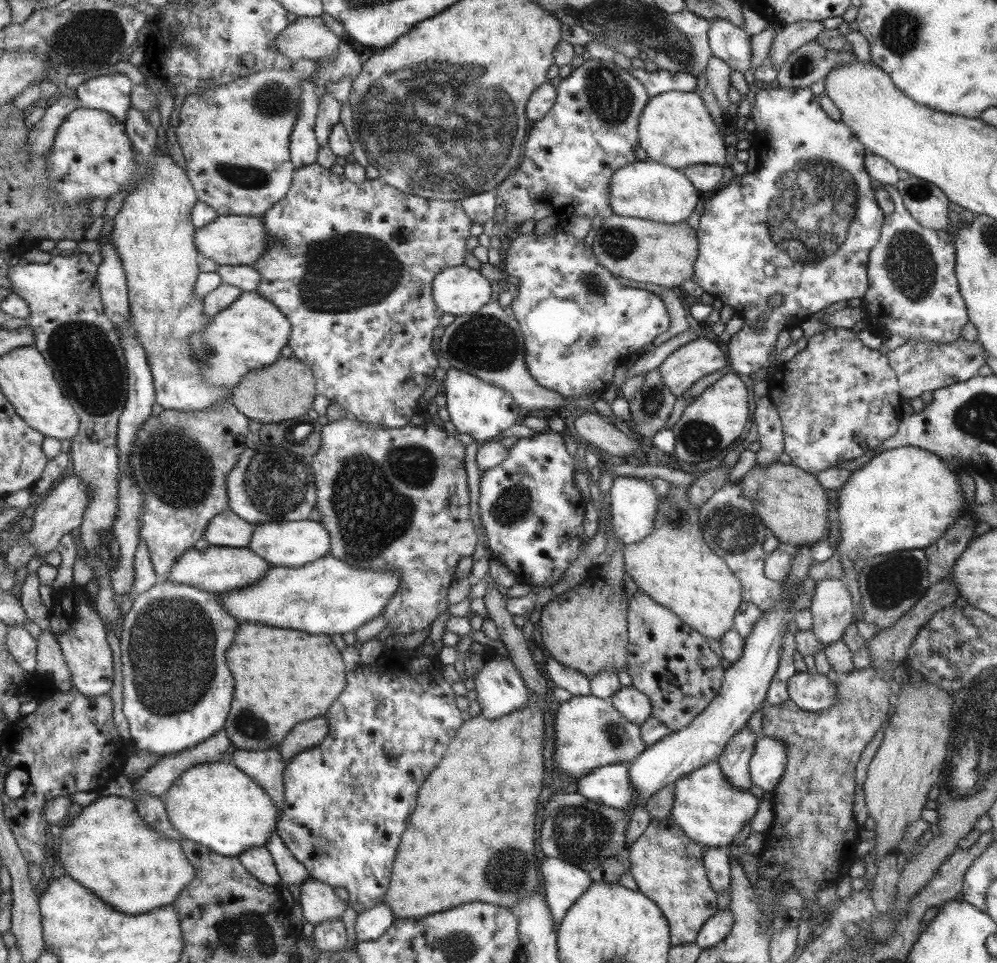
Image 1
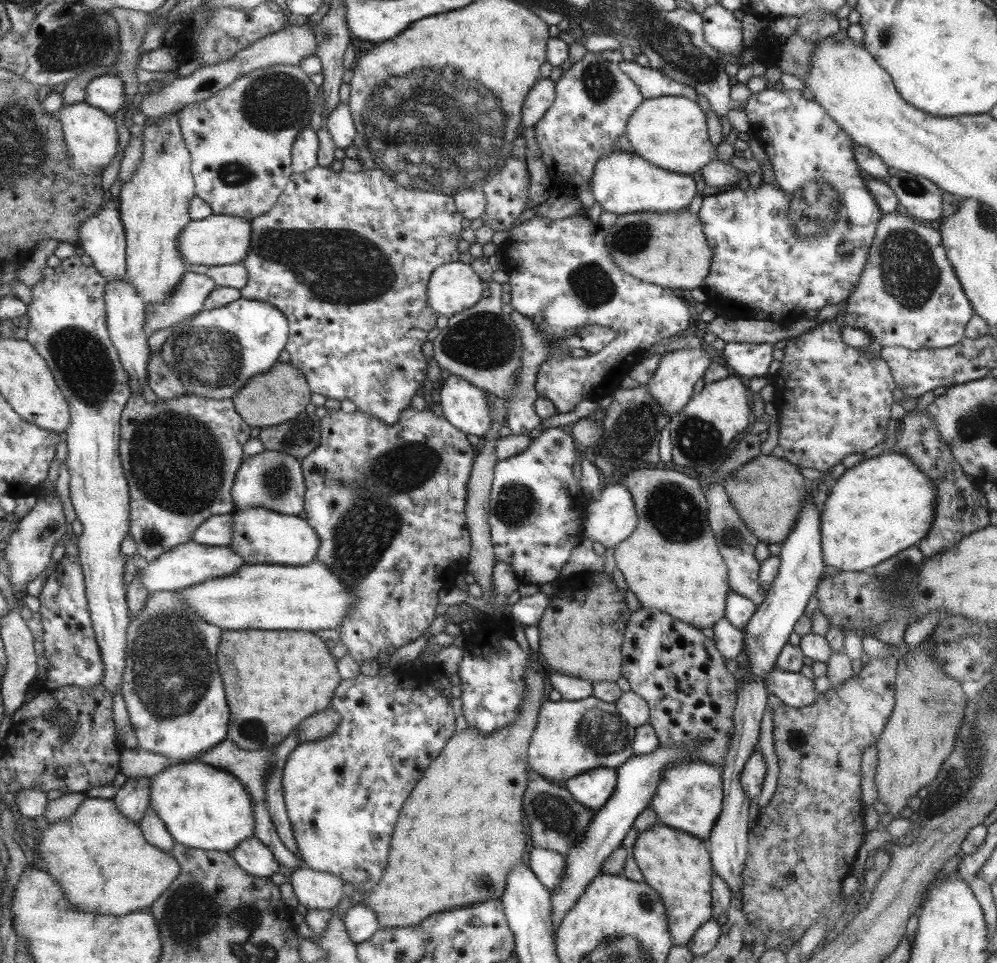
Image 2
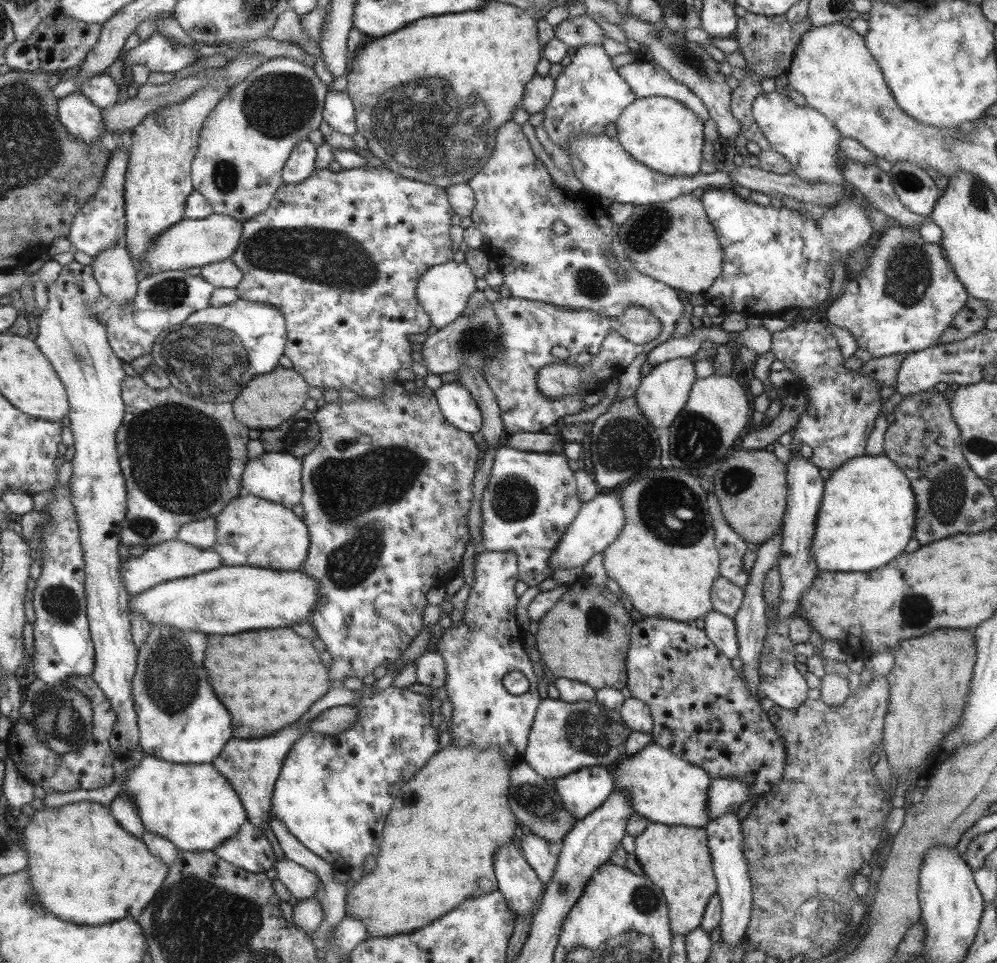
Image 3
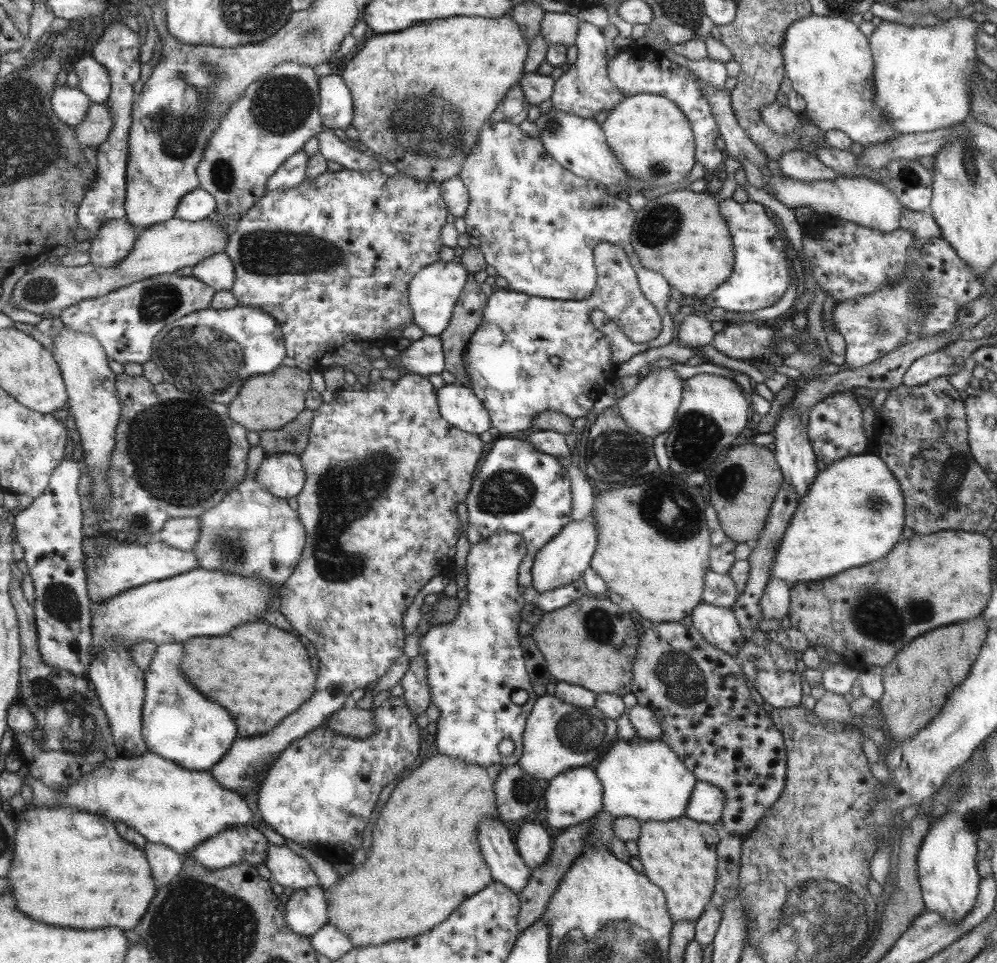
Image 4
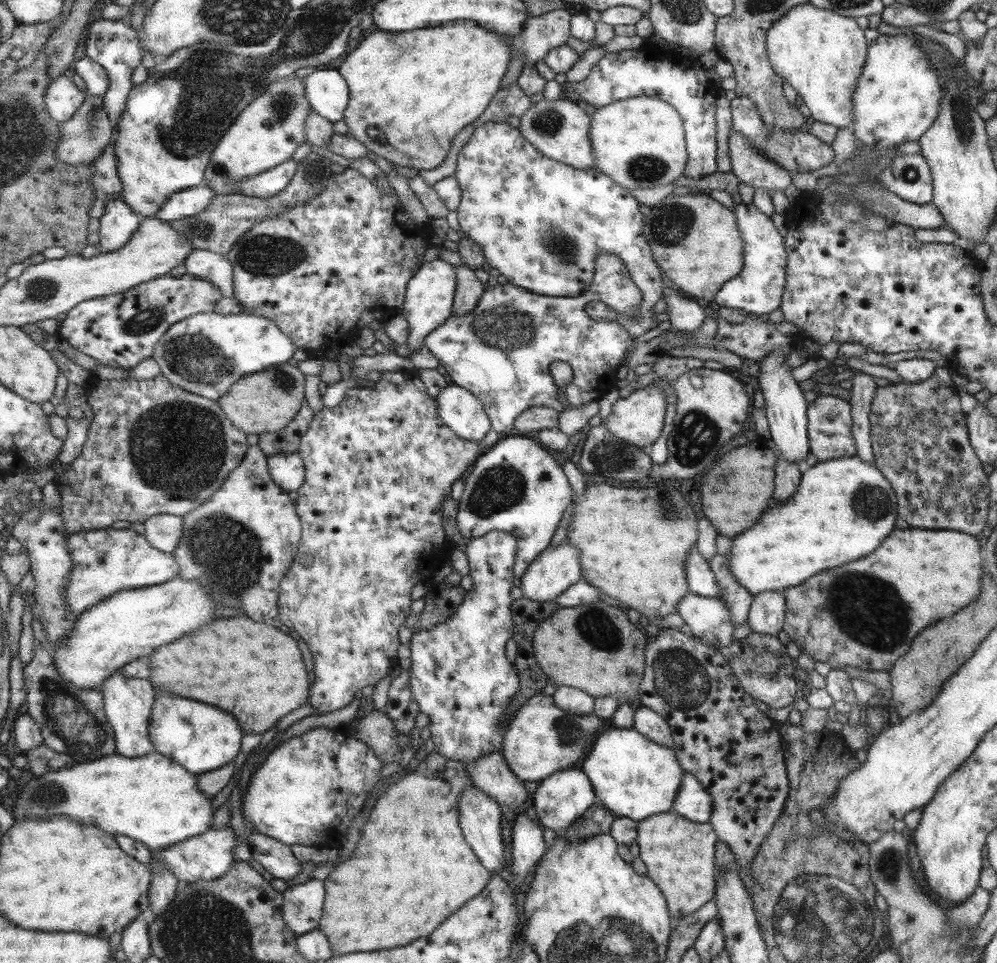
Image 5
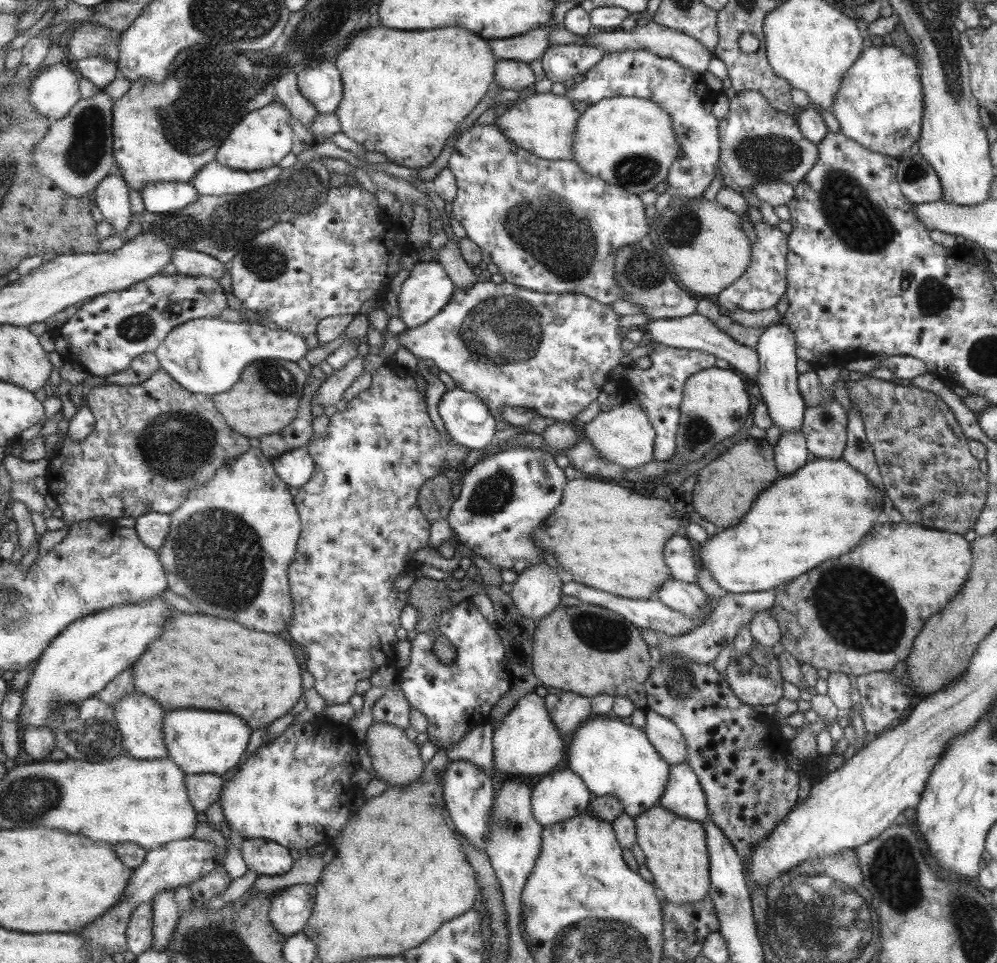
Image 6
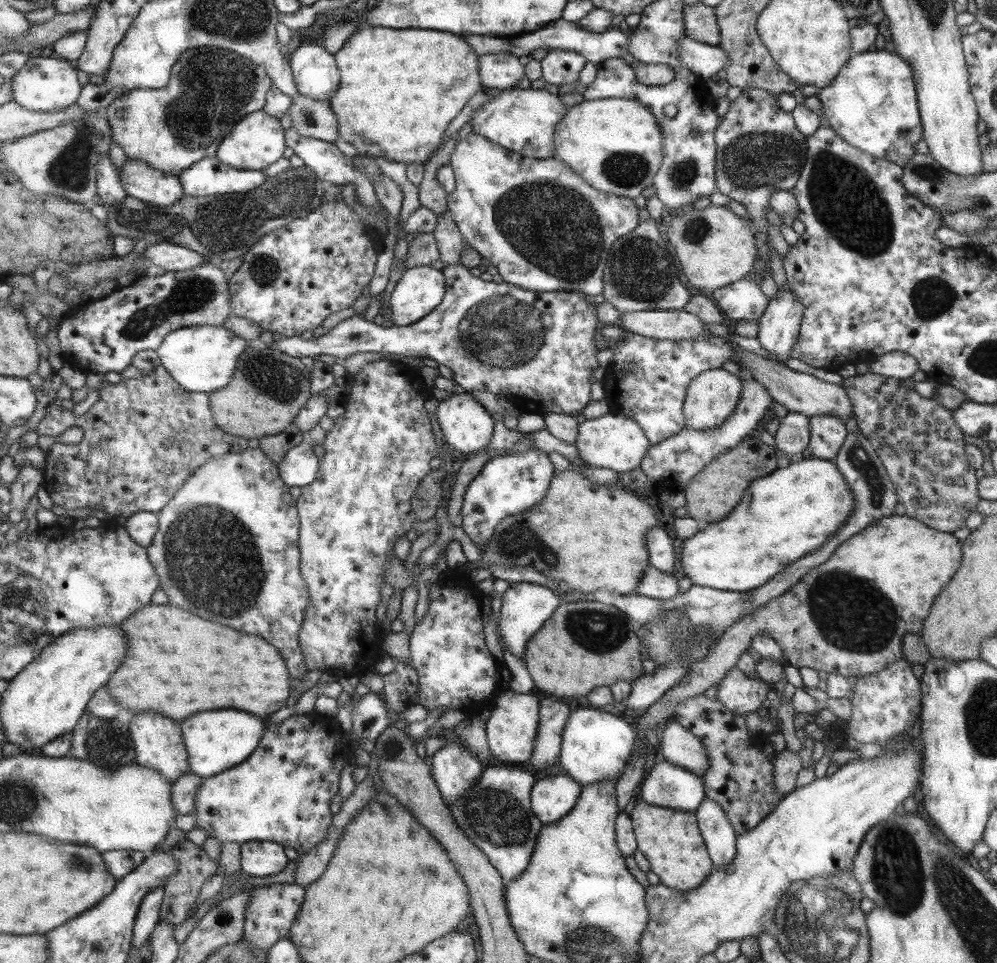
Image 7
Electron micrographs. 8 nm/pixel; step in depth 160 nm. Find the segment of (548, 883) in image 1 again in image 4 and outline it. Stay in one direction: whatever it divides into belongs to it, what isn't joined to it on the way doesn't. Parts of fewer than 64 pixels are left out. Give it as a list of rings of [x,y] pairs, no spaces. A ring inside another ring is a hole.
[[[529,821],[521,825],[515,841],[521,859],[529,869],[540,867],[548,859],[549,851],[552,850],[551,838],[547,830]]]

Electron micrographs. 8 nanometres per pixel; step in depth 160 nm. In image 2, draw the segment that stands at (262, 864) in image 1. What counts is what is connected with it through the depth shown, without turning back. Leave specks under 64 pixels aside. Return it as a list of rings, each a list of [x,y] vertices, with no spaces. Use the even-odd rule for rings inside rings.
[[[256,836],[241,842],[237,849],[229,854],[241,868],[252,876],[271,878],[273,874],[281,872],[279,861],[273,852]]]

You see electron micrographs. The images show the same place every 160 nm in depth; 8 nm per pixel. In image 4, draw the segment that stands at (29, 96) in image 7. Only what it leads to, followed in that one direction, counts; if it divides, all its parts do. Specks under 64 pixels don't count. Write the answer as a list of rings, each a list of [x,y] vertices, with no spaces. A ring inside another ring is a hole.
[[[61,82],[56,87],[52,105],[57,116],[71,126],[80,125],[86,119],[92,102],[78,86],[71,87]]]

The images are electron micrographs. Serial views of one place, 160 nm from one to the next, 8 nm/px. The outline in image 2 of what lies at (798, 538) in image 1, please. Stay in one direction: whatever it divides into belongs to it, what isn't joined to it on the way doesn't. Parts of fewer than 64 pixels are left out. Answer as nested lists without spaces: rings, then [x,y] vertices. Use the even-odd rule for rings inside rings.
[[[759,453],[749,462],[735,467],[721,481],[721,487],[729,496],[732,507],[739,513],[745,526],[763,544],[780,544],[791,532],[797,513],[803,503],[803,478],[795,466],[783,458]]]

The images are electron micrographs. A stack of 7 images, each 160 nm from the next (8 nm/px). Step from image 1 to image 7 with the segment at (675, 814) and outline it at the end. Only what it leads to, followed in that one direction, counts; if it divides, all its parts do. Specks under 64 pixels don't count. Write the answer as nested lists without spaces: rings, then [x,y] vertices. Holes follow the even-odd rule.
[[[573,706],[560,742],[560,765],[582,787],[603,779],[618,778],[636,742],[635,728],[611,712],[590,706]]]

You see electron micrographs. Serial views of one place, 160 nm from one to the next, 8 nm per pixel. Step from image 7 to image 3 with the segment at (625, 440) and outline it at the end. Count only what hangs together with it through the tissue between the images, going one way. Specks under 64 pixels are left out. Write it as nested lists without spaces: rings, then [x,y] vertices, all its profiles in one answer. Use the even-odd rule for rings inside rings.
[[[679,358],[656,365],[649,374],[640,379],[639,387],[636,389],[634,398],[641,416],[657,432],[668,429],[684,408],[688,401],[688,394],[692,390],[692,384],[696,376],[694,366],[689,358]]]

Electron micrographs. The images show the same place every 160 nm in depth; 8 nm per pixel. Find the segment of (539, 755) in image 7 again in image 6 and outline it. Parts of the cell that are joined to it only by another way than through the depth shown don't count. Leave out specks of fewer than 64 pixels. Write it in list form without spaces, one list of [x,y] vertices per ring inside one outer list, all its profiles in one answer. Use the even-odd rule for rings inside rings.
[[[551,691],[544,699],[545,708],[552,719],[561,740],[569,740],[569,731],[576,730],[577,725],[591,712],[591,698],[579,696],[575,692]]]

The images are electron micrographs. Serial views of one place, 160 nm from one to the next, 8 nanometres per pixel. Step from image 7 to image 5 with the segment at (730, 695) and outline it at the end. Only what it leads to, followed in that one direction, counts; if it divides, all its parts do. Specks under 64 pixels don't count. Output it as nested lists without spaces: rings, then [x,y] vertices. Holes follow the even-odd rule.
[[[750,631],[745,638],[715,649],[728,661],[743,692],[771,708],[791,705],[797,688],[797,682],[793,678],[793,666],[785,648],[773,636]]]

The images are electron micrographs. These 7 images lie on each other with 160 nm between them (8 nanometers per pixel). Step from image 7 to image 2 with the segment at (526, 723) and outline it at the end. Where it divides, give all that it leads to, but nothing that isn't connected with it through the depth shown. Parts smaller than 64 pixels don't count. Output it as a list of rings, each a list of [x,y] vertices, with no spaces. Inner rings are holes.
[[[593,696],[581,700],[544,700],[529,739],[528,768],[555,782],[566,781],[592,768],[616,769],[633,756],[634,738],[634,728],[623,720],[614,703]]]

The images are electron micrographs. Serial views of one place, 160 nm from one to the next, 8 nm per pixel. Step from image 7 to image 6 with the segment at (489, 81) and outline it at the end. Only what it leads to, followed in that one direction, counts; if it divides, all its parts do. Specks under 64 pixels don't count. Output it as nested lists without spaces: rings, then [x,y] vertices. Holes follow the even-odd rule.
[[[496,60],[493,71],[492,84],[505,90],[521,91],[535,82],[533,72],[524,62],[510,60]]]

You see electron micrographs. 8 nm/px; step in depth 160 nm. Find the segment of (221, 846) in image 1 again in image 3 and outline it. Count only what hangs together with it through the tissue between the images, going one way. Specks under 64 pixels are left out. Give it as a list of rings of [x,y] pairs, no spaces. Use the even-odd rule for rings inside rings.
[[[145,755],[132,771],[128,768],[123,775],[126,775],[126,783],[121,793],[128,794],[136,804],[146,831],[169,839],[177,849],[188,852],[213,851],[225,840],[237,836],[240,828],[249,821],[248,812],[243,801],[240,800],[240,794],[237,794],[229,779],[223,776],[213,763],[177,764],[153,755]]]

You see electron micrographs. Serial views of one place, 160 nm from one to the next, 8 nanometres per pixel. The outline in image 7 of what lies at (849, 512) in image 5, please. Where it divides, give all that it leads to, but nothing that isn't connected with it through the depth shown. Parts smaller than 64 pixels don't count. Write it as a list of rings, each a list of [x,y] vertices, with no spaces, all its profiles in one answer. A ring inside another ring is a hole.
[[[799,458],[776,470],[773,476],[753,480],[744,492],[745,500],[737,503],[725,520],[707,524],[697,534],[682,539],[679,564],[692,585],[751,591],[817,548],[844,523],[855,499],[833,461]]]

